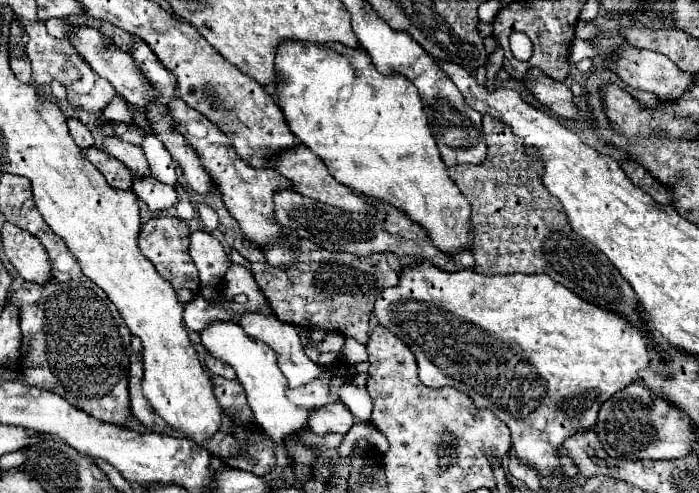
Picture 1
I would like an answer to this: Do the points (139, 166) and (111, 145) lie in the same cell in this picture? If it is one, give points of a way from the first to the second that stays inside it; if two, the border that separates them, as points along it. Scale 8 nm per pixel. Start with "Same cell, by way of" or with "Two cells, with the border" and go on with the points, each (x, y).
Same cell, by way of (127, 157)

